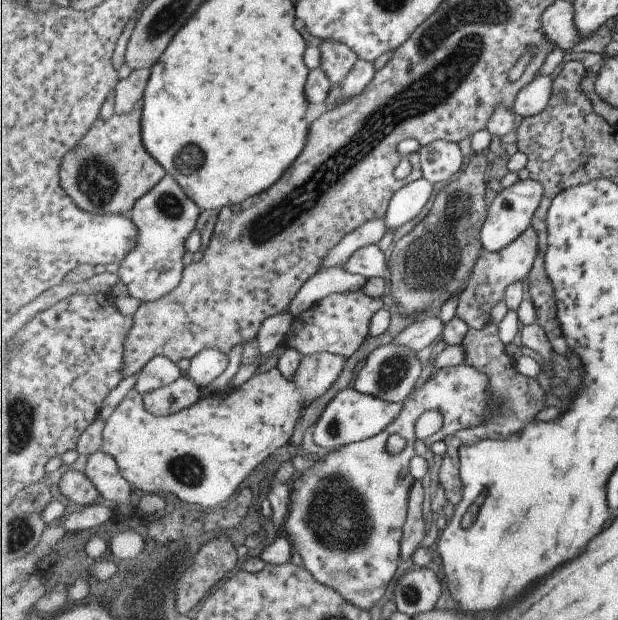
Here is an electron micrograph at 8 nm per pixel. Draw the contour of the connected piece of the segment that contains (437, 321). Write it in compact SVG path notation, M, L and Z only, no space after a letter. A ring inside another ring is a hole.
M437 313L427 314L408 326L393 343L408 346L415 352L419 352L429 344L433 344L443 334L443 326L445 323Z

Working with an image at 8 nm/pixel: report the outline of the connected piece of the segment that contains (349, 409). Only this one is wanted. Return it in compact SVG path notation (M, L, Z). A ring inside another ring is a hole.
M355 386L353 388L347 387L337 394L324 410L315 426L314 442L319 447L332 450L374 437L382 430L385 430L398 417L402 408L401 403L392 403L378 396L362 393Z

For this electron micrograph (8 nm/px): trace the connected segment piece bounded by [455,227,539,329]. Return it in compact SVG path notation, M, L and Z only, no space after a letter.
M530 227L505 249L491 252L484 250L470 276L467 288L461 292L455 314L462 318L470 328L480 329L490 324L491 310L495 304L506 298L506 290L515 281L527 281L538 255L539 235L535 227Z

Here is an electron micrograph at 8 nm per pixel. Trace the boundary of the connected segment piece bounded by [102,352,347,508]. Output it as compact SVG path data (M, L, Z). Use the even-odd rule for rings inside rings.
M328 352L305 355L290 379L276 366L263 373L254 373L251 380L240 387L216 392L209 398L201 398L191 408L164 417L151 414L146 409L144 395L134 386L107 419L102 450L115 458L123 476L136 490L156 495L171 492L183 503L195 503L203 508L219 506L239 490L241 482L261 462L281 446L289 444L307 407L335 384L344 371L346 360L343 355Z

